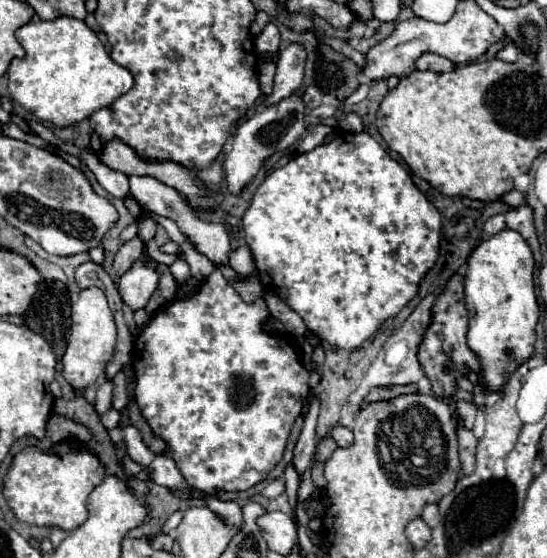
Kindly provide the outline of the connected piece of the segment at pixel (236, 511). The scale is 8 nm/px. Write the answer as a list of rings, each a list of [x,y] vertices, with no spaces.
[[[203,496],[203,500],[205,500],[205,504],[207,504],[215,514],[223,516],[223,520],[227,520],[227,524],[233,524],[233,526],[239,528],[239,524],[241,524],[241,508],[239,508],[237,504],[233,504],[233,502],[223,502],[223,500],[215,498],[215,496]]]

